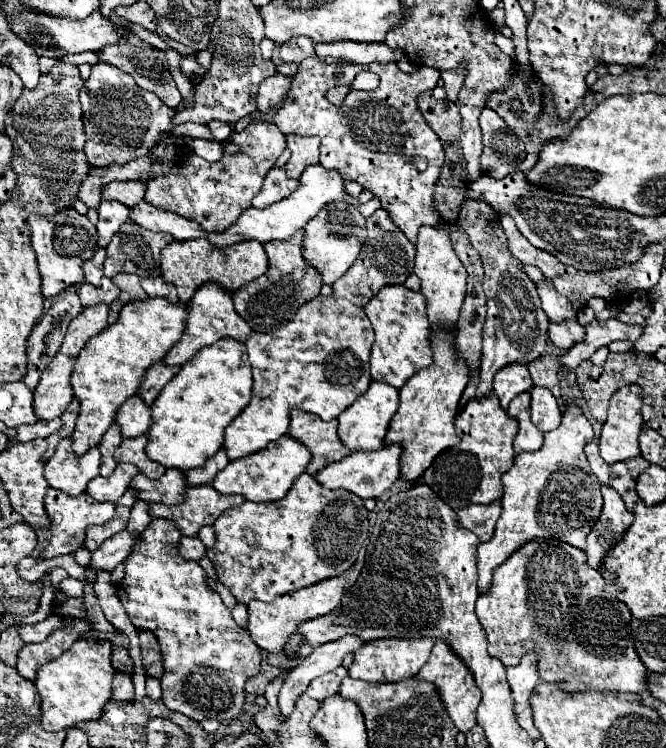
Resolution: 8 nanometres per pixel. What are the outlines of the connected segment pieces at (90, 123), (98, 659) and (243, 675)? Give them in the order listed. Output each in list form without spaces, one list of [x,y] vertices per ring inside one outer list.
[[[94,64],[90,78],[80,88],[80,102],[86,124],[86,158],[90,166],[108,166],[112,162],[126,164],[152,150],[162,134],[172,132],[172,108],[162,104],[152,92],[144,92],[132,76],[110,64]]]
[[[78,638],[60,658],[40,666],[34,684],[42,698],[42,728],[48,732],[58,732],[74,728],[84,720],[98,720],[102,716],[104,704],[108,704],[112,698],[114,674],[112,644],[98,638]]]
[[[152,518],[124,562],[126,576],[118,586],[118,598],[130,622],[154,632],[162,646],[162,702],[198,722],[204,718],[228,722],[242,712],[244,682],[258,674],[260,652],[246,628],[234,622],[220,594],[208,586],[204,568],[180,556],[180,538],[172,520]]]

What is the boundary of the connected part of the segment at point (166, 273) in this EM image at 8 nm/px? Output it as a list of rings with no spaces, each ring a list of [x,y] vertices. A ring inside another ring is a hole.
[[[198,238],[198,240],[170,242],[160,254],[160,266],[162,266],[162,278],[178,288],[180,302],[190,302],[194,292],[206,282],[218,282],[228,292],[236,292],[236,288],[242,288],[244,284],[256,280],[268,270],[268,258],[264,246],[258,240],[236,242],[232,246],[220,248],[210,244],[206,238]]]

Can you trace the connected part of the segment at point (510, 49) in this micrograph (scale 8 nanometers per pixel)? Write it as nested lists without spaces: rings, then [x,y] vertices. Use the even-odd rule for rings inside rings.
[[[496,30],[496,36],[494,42],[496,45],[502,50],[504,53],[510,55],[511,57],[515,56],[515,47],[511,38],[507,38],[499,32],[500,30]]]

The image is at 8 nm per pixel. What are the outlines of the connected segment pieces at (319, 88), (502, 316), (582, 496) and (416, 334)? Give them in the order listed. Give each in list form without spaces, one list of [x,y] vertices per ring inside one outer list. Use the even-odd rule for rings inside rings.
[[[310,56],[308,60],[300,62],[300,68],[294,76],[292,88],[284,100],[284,104],[276,110],[274,114],[274,122],[280,128],[280,132],[288,134],[298,134],[298,136],[318,136],[322,140],[320,146],[320,164],[324,168],[332,168],[338,170],[346,180],[354,180],[358,184],[362,184],[366,190],[370,190],[374,196],[378,196],[382,200],[382,208],[390,214],[390,218],[396,222],[396,226],[414,242],[418,228],[422,224],[438,224],[440,222],[440,214],[436,214],[436,208],[432,204],[432,194],[434,194],[434,184],[438,180],[440,168],[444,164],[444,150],[442,150],[442,142],[436,136],[436,132],[424,122],[418,106],[416,106],[416,98],[418,94],[422,94],[424,90],[432,90],[436,86],[440,78],[440,70],[436,68],[428,68],[428,66],[420,66],[414,74],[404,74],[396,62],[390,64],[352,64],[352,62],[326,62],[318,56]],[[362,70],[370,70],[376,72],[380,78],[380,86],[376,90],[364,92],[364,90],[356,90],[352,86],[352,80],[358,72]],[[334,86],[348,86],[350,92],[346,94],[344,102],[340,106],[334,106],[332,102],[326,100],[328,90],[332,90]],[[414,156],[422,156],[428,160],[428,168],[426,170],[418,170],[412,162]]]
[[[482,198],[466,200],[460,208],[460,226],[466,230],[472,246],[478,250],[484,264],[484,294],[488,298],[488,314],[484,322],[484,340],[482,340],[482,364],[480,364],[480,384],[476,398],[490,394],[494,374],[512,362],[528,364],[540,358],[548,342],[548,316],[542,310],[536,284],[522,272],[522,262],[508,252],[508,240],[500,228],[498,212]]]
[[[566,404],[562,414],[562,424],[556,430],[544,434],[544,444],[536,452],[520,452],[514,458],[514,464],[502,476],[504,496],[502,496],[502,514],[496,522],[496,530],[490,542],[478,546],[478,590],[486,592],[492,582],[492,572],[500,566],[512,552],[516,552],[522,544],[536,540],[536,538],[558,538],[564,540],[580,550],[586,548],[586,534],[590,532],[592,524],[598,520],[602,510],[602,494],[600,482],[588,468],[588,460],[584,456],[586,444],[594,438],[592,424],[584,416],[578,404]]]
[[[404,284],[384,286],[364,306],[364,312],[370,318],[376,332],[376,340],[370,356],[372,380],[386,382],[400,390],[412,374],[432,364],[432,350],[428,342],[430,324],[426,316],[426,300],[420,292],[408,290]]]

